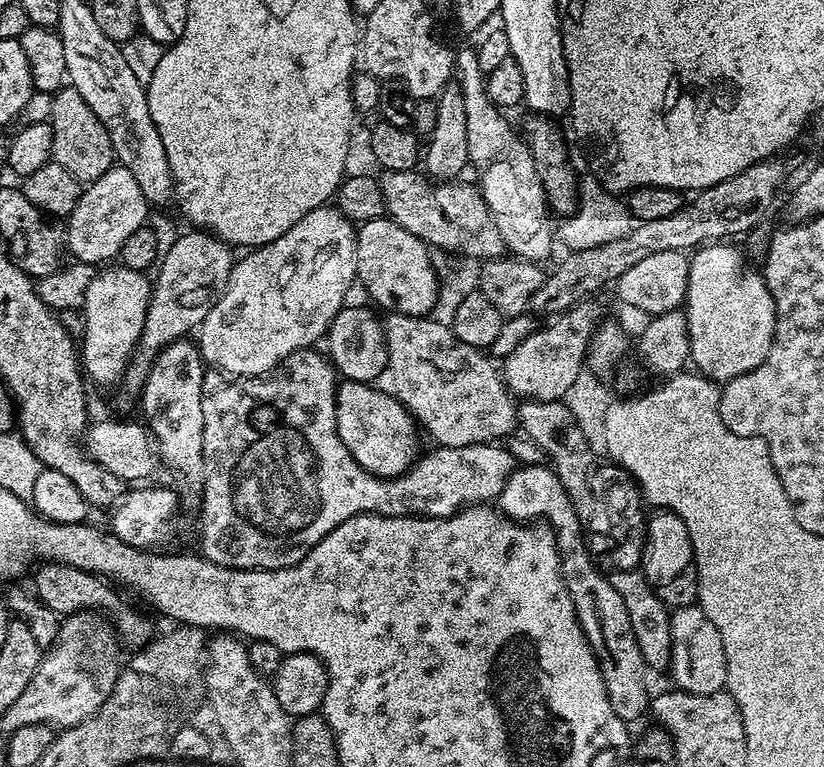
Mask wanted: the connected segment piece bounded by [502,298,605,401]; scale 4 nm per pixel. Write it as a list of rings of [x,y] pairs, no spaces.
[[[599,299],[581,300],[567,312],[555,317],[549,328],[537,327],[509,356],[502,360],[504,387],[513,397],[525,401],[563,401],[567,391],[578,381],[586,364],[588,344],[598,323],[605,319]]]

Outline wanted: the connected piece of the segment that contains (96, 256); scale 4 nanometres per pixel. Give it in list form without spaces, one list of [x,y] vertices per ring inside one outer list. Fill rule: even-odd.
[[[113,166],[106,170],[106,174],[102,174],[102,178],[93,180],[81,191],[78,206],[74,206],[72,213],[66,217],[67,251],[73,252],[76,255],[73,257],[81,264],[103,265],[119,257],[122,242],[126,242],[126,238],[130,238],[134,230],[145,227],[149,216],[149,202],[143,196],[138,182],[134,180],[134,174],[121,166]]]

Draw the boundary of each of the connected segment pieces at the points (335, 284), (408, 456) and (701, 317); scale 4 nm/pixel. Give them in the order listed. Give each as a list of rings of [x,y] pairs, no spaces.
[[[321,206],[310,210],[301,218],[297,224],[290,226],[290,230],[286,230],[286,234],[282,234],[278,238],[274,238],[274,242],[259,245],[244,257],[240,256],[232,265],[232,272],[227,278],[227,283],[223,285],[222,291],[213,299],[211,308],[205,314],[205,318],[198,327],[198,347],[200,355],[204,358],[205,365],[212,366],[217,364],[224,372],[229,372],[232,378],[259,378],[265,374],[271,373],[273,369],[279,365],[292,352],[296,352],[300,348],[312,348],[315,340],[327,333],[328,327],[332,325],[332,320],[340,313],[341,308],[345,307],[348,291],[352,288],[352,283],[357,283],[356,274],[356,233],[353,221],[347,220],[340,213],[340,209],[335,206]]]
[[[344,380],[337,387],[336,432],[358,466],[375,476],[387,478],[402,475],[416,463],[422,452],[418,424],[403,402],[381,392],[371,383]]]
[[[713,242],[707,246],[701,247],[695,253],[696,257],[691,257],[688,265],[688,289],[684,295],[682,311],[686,322],[688,323],[688,341],[690,342],[690,360],[694,365],[695,371],[699,375],[706,376],[710,380],[717,382],[727,382],[738,378],[747,372],[753,372],[758,366],[762,366],[762,362],[770,354],[772,349],[772,341],[776,339],[776,307],[774,306],[774,298],[768,289],[768,283],[765,282],[763,275],[759,271],[751,272],[750,269],[744,268],[744,260],[740,257],[740,252],[736,248],[731,248],[728,242]]]

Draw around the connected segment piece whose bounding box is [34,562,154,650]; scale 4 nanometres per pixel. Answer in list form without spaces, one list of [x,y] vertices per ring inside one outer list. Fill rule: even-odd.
[[[51,562],[41,563],[35,572],[35,595],[47,608],[54,610],[61,617],[71,616],[73,612],[103,610],[110,617],[121,645],[128,647],[129,644],[132,650],[140,650],[147,645],[149,640],[153,639],[154,631],[152,632],[151,622],[138,609],[131,608],[128,604],[120,604],[120,596],[115,592],[117,589],[101,577],[86,570],[78,570],[74,566]],[[100,608],[105,608],[105,610]]]

